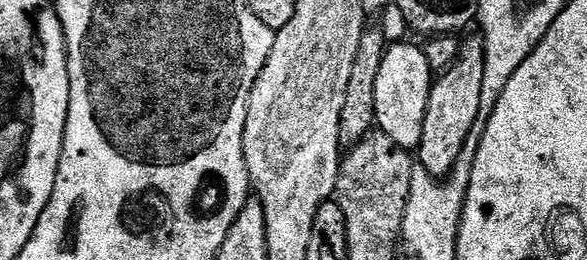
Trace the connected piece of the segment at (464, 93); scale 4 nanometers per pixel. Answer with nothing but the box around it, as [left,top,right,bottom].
[415,36,485,180]

